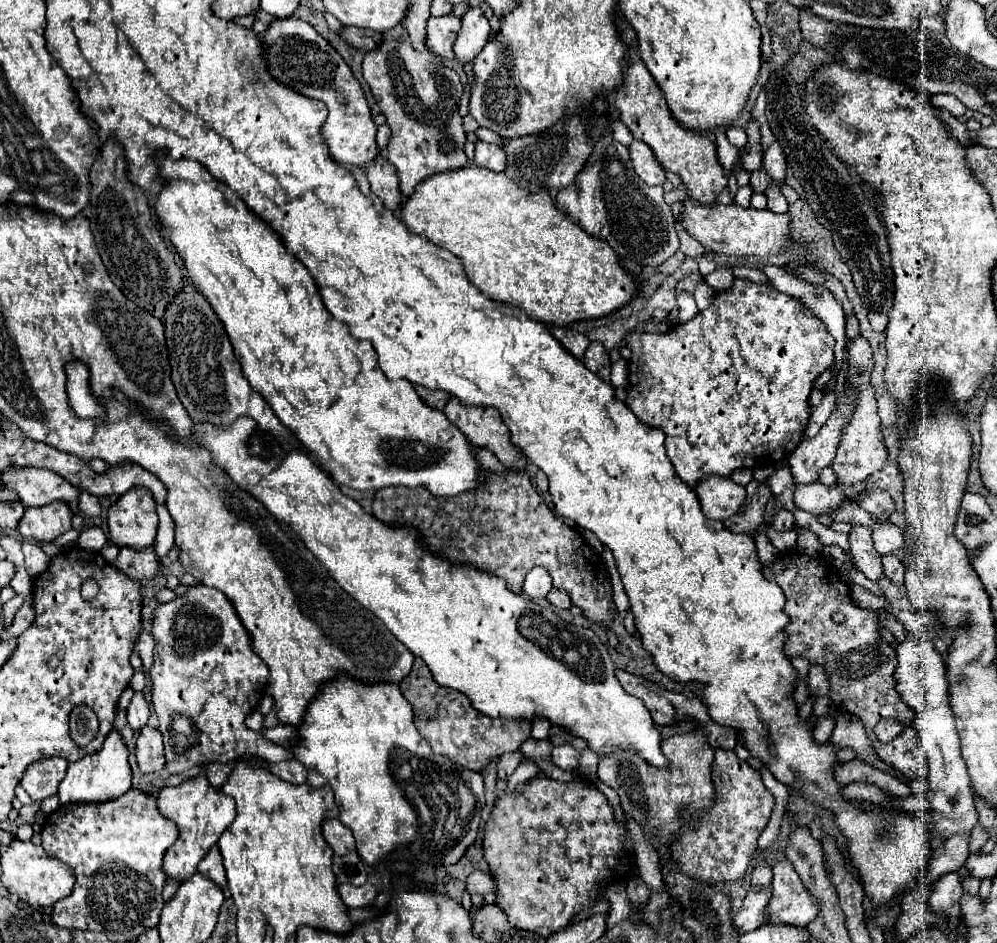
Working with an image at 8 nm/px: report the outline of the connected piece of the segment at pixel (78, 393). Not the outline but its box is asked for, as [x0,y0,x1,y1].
[66,362,106,420]

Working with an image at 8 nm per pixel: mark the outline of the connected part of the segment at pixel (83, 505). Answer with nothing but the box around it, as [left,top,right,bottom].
[80,490,101,516]

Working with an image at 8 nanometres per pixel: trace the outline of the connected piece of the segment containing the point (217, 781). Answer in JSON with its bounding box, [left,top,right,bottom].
[206,764,234,788]

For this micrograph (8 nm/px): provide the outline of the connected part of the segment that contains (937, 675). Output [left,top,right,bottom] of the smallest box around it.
[896,610,978,840]

